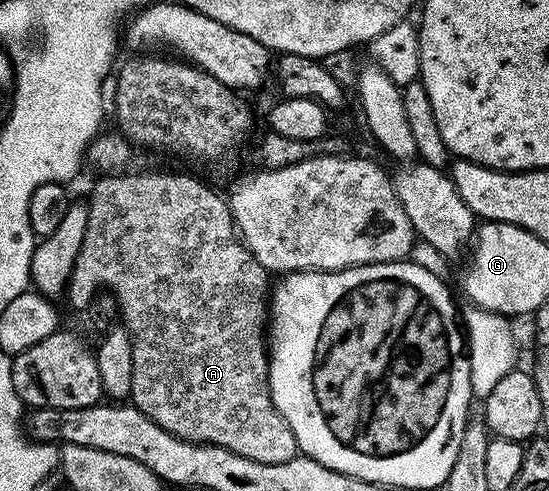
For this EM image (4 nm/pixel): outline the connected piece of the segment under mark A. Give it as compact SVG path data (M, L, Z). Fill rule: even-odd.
M125 170L120 174L105 174L93 188L93 200L88 201L89 217L87 218L87 234L83 238L83 246L79 250L79 258L71 270L71 278L67 289L67 297L79 310L85 310L94 295L107 290L116 298L119 316L123 327L129 333L131 350L134 356L134 374L131 378L130 397L134 408L138 408L155 426L163 426L171 434L193 444L214 444L220 448L231 450L243 458L251 458L255 462L287 462L299 454L297 439L291 426L279 414L273 405L269 393L269 361L267 351L267 305L271 300L271 273L251 255L247 246L242 244L237 228L233 224L233 215L229 209L229 201L213 188L208 188L201 180L193 176L172 176L169 172L133 172Z

